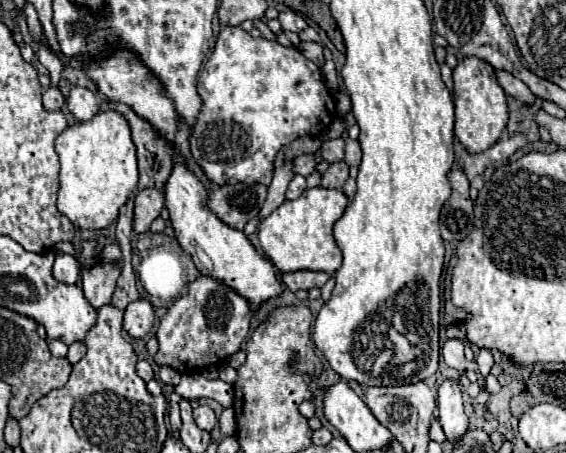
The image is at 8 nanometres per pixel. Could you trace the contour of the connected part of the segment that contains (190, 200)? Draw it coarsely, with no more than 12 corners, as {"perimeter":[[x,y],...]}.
{"perimeter":[[185,157],[165,183],[175,237],[195,267],[251,311],[281,293],[271,261],[209,207]]}

